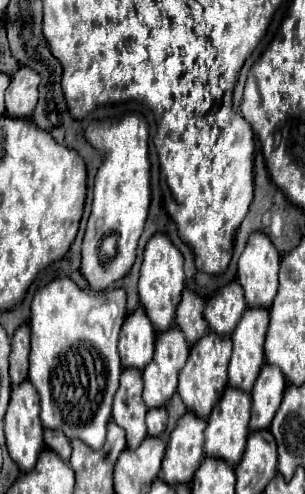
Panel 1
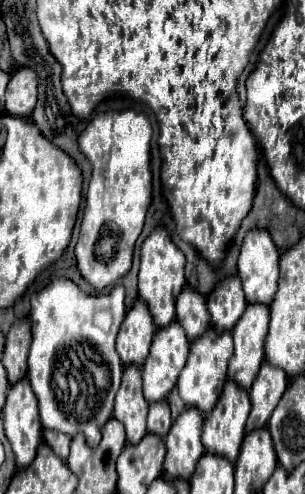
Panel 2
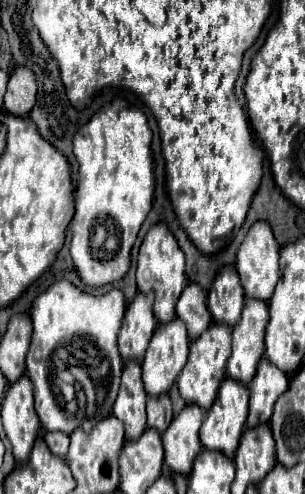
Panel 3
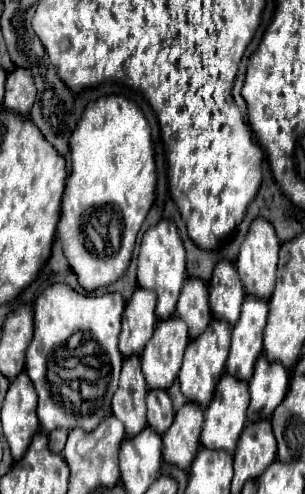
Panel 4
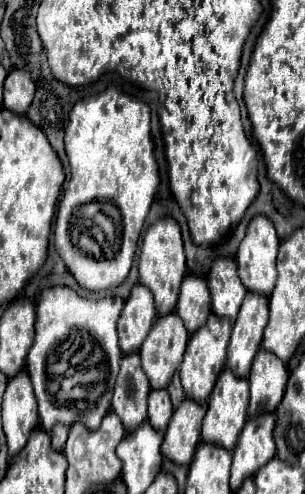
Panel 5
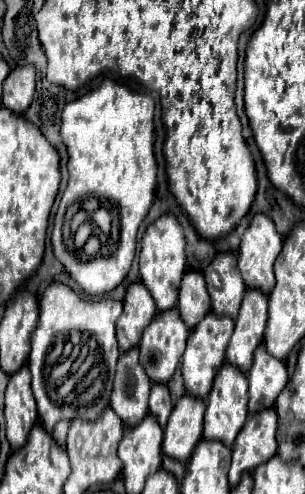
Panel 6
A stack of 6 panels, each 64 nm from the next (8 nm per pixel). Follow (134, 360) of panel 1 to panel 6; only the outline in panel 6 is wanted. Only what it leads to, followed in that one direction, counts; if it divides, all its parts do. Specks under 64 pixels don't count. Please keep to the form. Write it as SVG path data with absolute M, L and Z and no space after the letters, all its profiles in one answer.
M138 280L128 286L124 296L124 312L116 322L116 336L120 350L128 350L140 344L144 328L156 314L156 304L148 288Z

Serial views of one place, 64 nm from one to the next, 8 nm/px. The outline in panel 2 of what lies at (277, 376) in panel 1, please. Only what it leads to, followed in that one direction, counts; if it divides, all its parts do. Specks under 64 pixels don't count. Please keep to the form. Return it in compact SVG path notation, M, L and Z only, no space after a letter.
M266 360L260 366L260 372L250 388L250 400L252 400L252 412L248 416L246 430L252 428L264 428L270 420L272 410L276 408L280 396L284 394L288 386L288 378L282 368L274 368Z

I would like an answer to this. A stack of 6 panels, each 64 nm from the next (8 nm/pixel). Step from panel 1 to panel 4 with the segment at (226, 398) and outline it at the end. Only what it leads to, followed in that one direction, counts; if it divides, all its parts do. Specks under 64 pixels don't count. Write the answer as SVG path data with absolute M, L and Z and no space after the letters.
M224 374L220 378L220 384L216 386L214 398L210 402L210 406L206 408L204 414L204 428L202 428L202 436L200 442L206 448L216 448L216 450L226 450L226 452L234 452L240 432L246 424L246 410L248 410L248 402L250 402L250 394L248 394L248 382L244 380L236 380L234 376Z

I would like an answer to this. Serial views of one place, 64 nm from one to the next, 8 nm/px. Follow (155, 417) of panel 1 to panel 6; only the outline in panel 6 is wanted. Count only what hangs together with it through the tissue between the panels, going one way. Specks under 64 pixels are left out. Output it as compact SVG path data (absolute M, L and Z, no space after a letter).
M152 384L152 392L150 392L150 414L154 414L160 422L160 426L164 426L168 422L168 416L172 412L172 402L170 402L170 392L166 384Z

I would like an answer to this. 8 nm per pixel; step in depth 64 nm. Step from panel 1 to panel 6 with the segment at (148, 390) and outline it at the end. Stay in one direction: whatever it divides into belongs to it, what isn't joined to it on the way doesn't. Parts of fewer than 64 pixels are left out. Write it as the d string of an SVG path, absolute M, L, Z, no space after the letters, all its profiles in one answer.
M176 308L158 312L140 340L140 364L152 382L168 382L182 360L190 330Z

